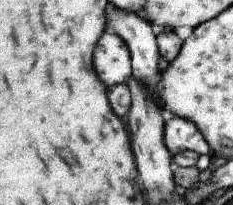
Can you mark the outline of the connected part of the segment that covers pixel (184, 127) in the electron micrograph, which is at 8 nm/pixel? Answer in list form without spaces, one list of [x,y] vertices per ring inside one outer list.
[[[174,116],[165,123],[164,142],[172,156],[187,150],[200,155],[212,154],[212,149],[199,128],[192,121],[182,117]]]

